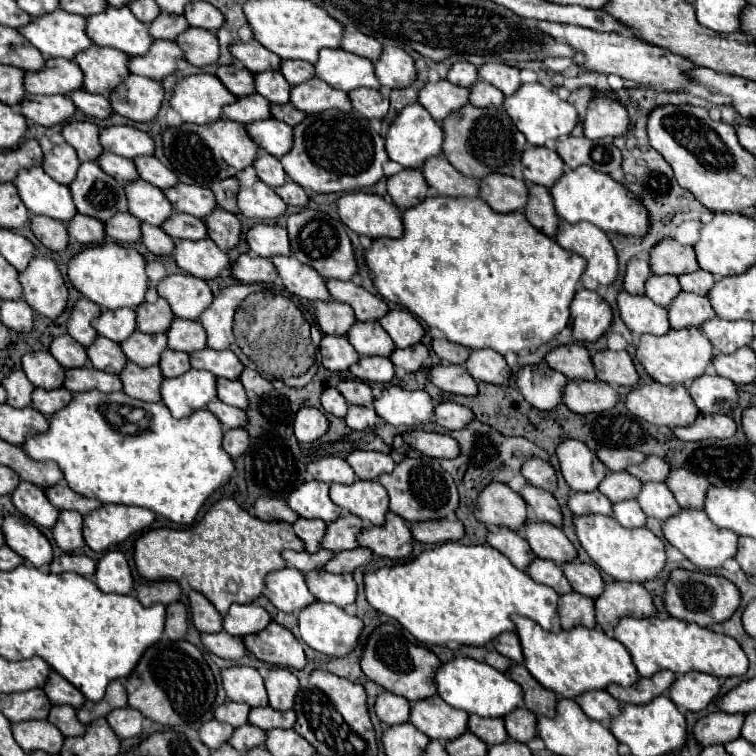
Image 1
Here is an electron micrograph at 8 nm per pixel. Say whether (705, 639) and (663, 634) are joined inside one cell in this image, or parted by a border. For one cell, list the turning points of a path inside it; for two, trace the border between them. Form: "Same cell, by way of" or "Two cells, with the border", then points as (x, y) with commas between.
Same cell, by way of (700, 633), (688, 633), (665, 636)

